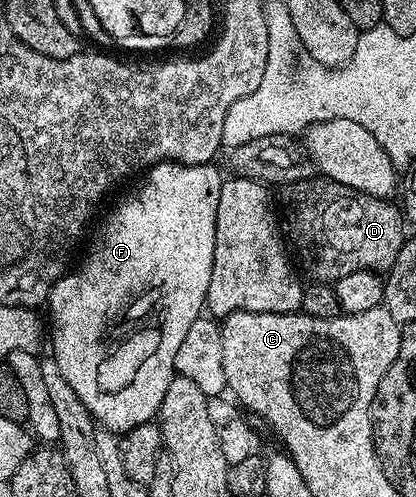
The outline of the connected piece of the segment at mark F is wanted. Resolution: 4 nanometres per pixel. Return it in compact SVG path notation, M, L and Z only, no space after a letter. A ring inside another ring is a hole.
M164 162L155 165L142 177L143 185L128 200L123 200L103 220L99 228L99 237L91 248L91 253L80 262L79 268L72 267L63 273L51 288L46 307L51 308L51 352L61 370L61 378L73 386L77 398L85 402L85 410L89 410L96 425L109 432L122 434L142 424L152 423L159 415L159 407L165 398L165 390L169 390L169 382L175 377L177 350L189 331L189 326L199 319L207 302L209 278L213 274L213 250L215 249L215 223L217 222L217 202L221 202L221 186L225 176L210 164L176 164Z

